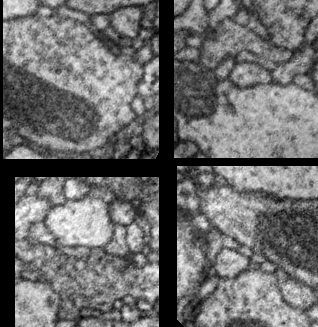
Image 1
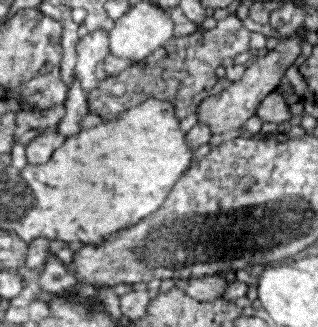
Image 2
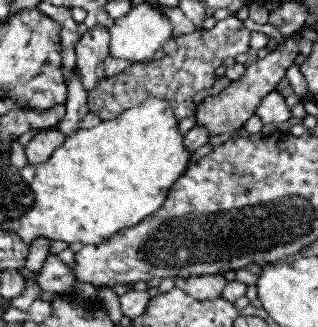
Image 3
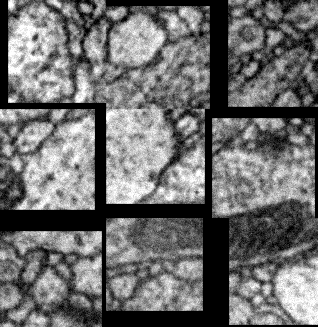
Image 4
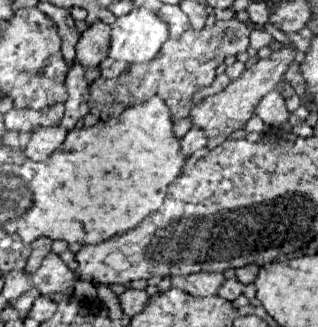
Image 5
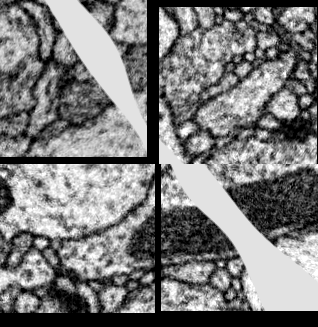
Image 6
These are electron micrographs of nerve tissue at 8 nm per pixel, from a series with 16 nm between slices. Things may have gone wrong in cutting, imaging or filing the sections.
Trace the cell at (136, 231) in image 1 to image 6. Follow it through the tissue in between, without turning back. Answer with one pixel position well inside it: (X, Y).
(206, 14)

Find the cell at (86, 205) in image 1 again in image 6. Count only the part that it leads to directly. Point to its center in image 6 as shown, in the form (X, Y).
(142, 19)

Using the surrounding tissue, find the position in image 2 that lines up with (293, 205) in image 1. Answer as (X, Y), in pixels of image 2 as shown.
(150, 221)

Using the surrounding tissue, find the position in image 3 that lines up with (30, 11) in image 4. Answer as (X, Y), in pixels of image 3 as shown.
(23, 17)

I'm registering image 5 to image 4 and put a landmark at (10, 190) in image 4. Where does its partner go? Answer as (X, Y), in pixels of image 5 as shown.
(21, 199)

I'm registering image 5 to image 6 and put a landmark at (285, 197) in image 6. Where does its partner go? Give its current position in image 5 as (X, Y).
(279, 216)

